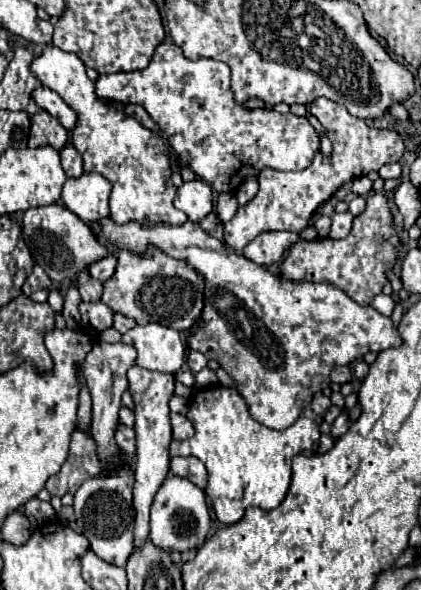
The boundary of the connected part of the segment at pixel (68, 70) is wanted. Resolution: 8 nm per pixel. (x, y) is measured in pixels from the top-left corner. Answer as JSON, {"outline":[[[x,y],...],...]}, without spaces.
{"outline":[[[53,44],[43,46],[43,54],[33,60],[31,70],[43,86],[57,92],[77,114],[77,124],[71,130],[71,144],[81,154],[87,174],[101,174],[109,180],[111,220],[115,224],[139,222],[143,226],[181,226],[187,222],[185,212],[173,206],[177,188],[171,182],[171,152],[159,134],[147,130],[123,110],[101,102],[93,82],[85,74],[85,64],[71,52],[61,52]]]}

